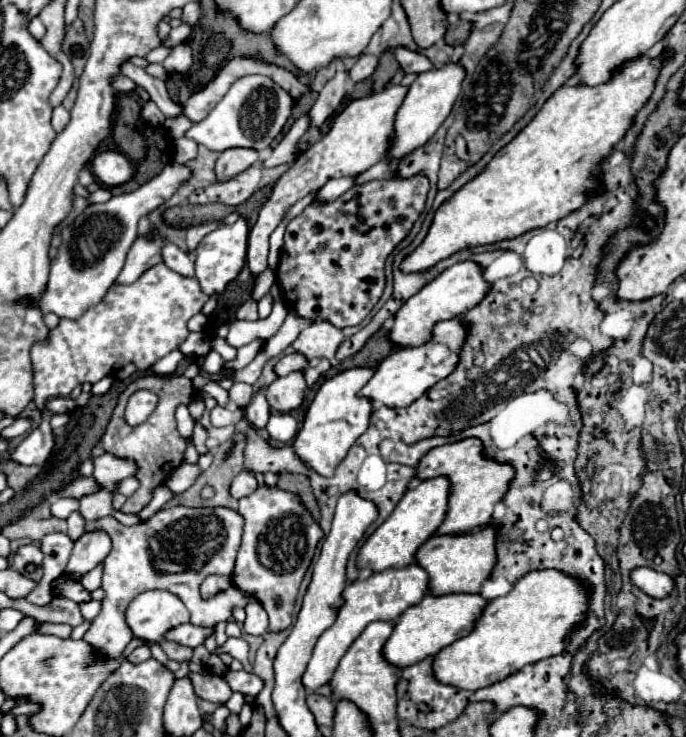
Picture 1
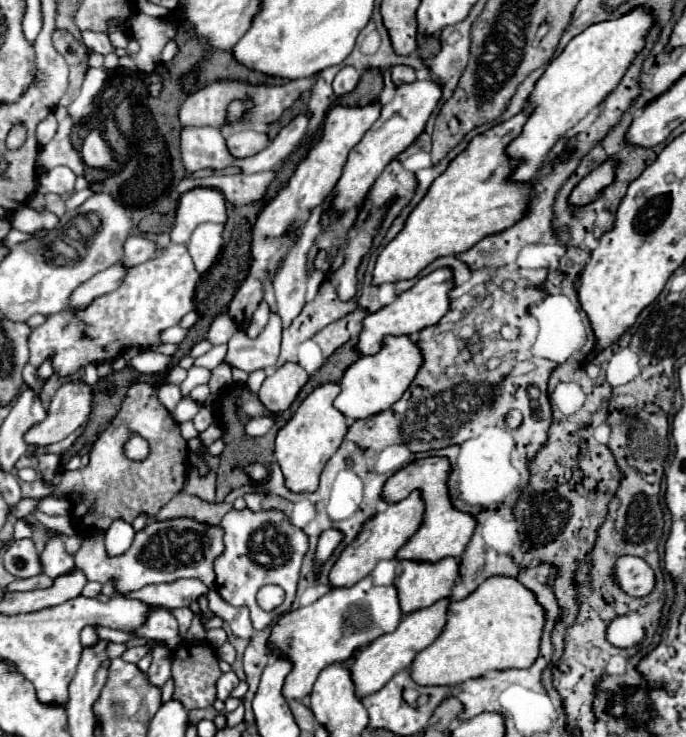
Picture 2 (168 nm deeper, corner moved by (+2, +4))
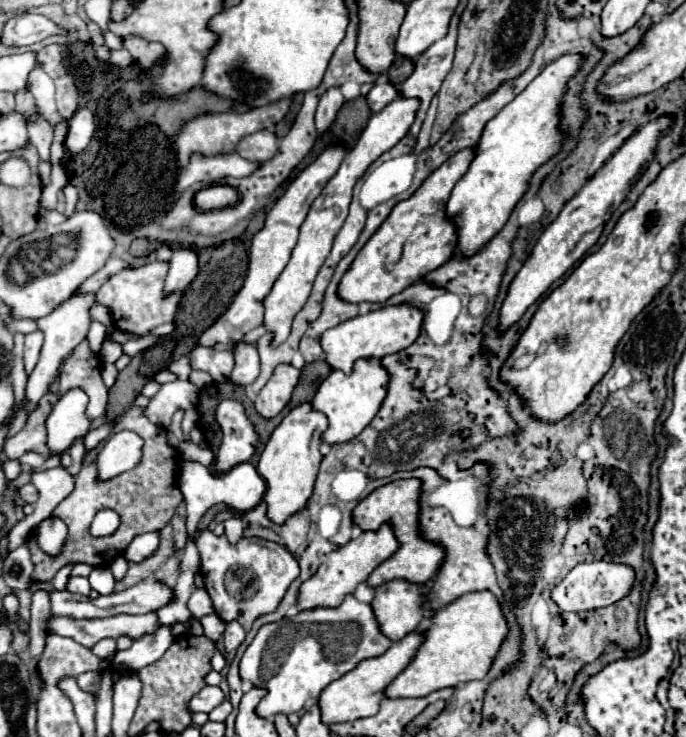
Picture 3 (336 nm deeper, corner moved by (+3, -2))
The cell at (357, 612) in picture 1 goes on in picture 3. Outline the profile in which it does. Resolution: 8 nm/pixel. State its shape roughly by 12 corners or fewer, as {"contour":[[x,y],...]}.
{"contour":[[372,605],[262,625],[240,675],[256,713],[300,711],[392,641]]}

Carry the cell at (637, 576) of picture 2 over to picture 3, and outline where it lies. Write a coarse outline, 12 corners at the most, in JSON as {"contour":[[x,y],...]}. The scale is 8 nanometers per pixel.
{"contour":[[580,563],[552,599],[592,611],[624,599],[634,571],[624,563]]}

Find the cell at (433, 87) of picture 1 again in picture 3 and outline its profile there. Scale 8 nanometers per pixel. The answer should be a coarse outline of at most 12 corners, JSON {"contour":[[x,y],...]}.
{"contour":[[420,99],[374,113],[312,203],[264,325],[286,341],[366,169],[412,127]]}

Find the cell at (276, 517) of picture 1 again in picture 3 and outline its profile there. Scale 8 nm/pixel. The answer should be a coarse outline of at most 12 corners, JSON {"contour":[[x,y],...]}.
{"contour":[[210,529],[200,575],[222,621],[246,631],[300,575],[280,543]]}

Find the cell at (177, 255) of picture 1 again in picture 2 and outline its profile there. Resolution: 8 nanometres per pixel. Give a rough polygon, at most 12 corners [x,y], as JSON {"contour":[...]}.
{"contour":[[145,237],[125,241],[119,263],[133,267],[159,249]]}

